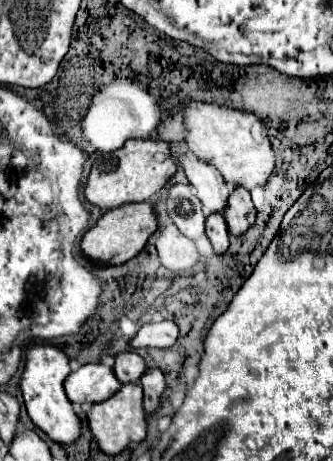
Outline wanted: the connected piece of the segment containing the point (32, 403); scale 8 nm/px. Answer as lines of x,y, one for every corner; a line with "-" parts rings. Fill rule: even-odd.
28,343
26,347
26,363
20,379
20,389
24,395
24,403
28,415
36,427
40,427
50,439
58,443
74,443
80,435
80,419
74,413
72,403
64,393
64,379
70,373
70,359
50,343

